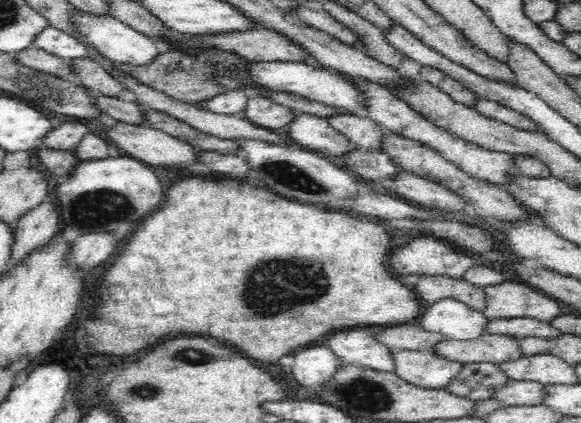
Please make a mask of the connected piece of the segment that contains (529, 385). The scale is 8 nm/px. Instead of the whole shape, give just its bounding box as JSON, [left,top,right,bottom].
[490,380,545,406]

